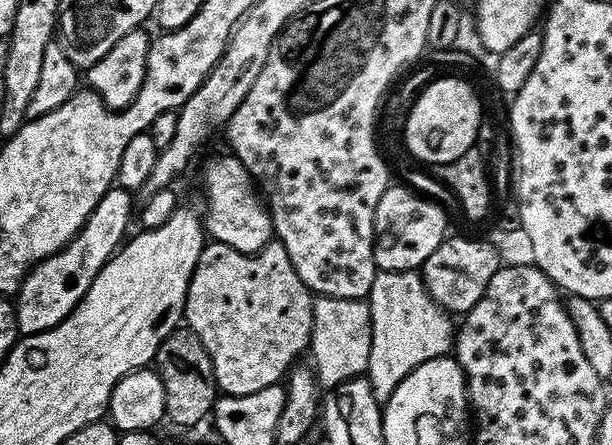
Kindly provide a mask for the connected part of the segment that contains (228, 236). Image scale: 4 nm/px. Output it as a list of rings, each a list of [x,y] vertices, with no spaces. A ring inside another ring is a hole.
[[[231,155],[225,157],[212,157],[204,165],[204,209],[202,208],[202,224],[206,230],[207,236],[212,241],[220,241],[226,247],[234,247],[234,251],[242,251],[243,253],[257,253],[263,245],[267,245],[269,241],[273,240],[274,234],[272,232],[272,217],[268,214],[268,206],[261,194],[258,192],[258,186],[253,181],[250,171],[246,171],[246,167],[239,159]]]

